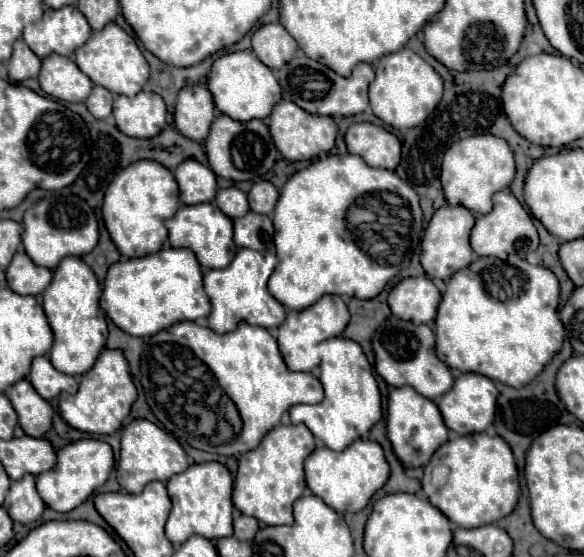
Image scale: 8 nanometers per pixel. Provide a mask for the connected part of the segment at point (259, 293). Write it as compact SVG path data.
M239 248L237 256L227 268L207 270L203 276L205 292L211 300L209 328L217 334L233 332L239 322L247 322L261 328L277 328L285 320L285 308L267 292L267 280L277 266L277 256L269 252Z

